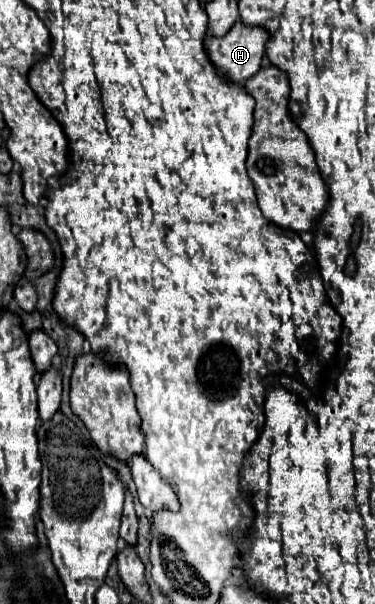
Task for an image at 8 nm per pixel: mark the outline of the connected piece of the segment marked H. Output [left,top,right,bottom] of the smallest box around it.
[205,22,267,84]

